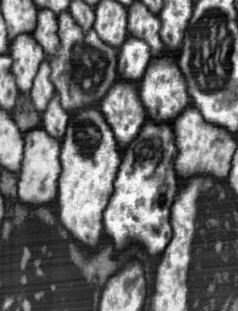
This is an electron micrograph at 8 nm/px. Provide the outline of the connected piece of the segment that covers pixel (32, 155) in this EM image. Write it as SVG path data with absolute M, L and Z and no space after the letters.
M34 127L24 133L24 161L18 179L18 199L28 205L46 205L56 199L60 175L60 141L50 137L44 127Z

